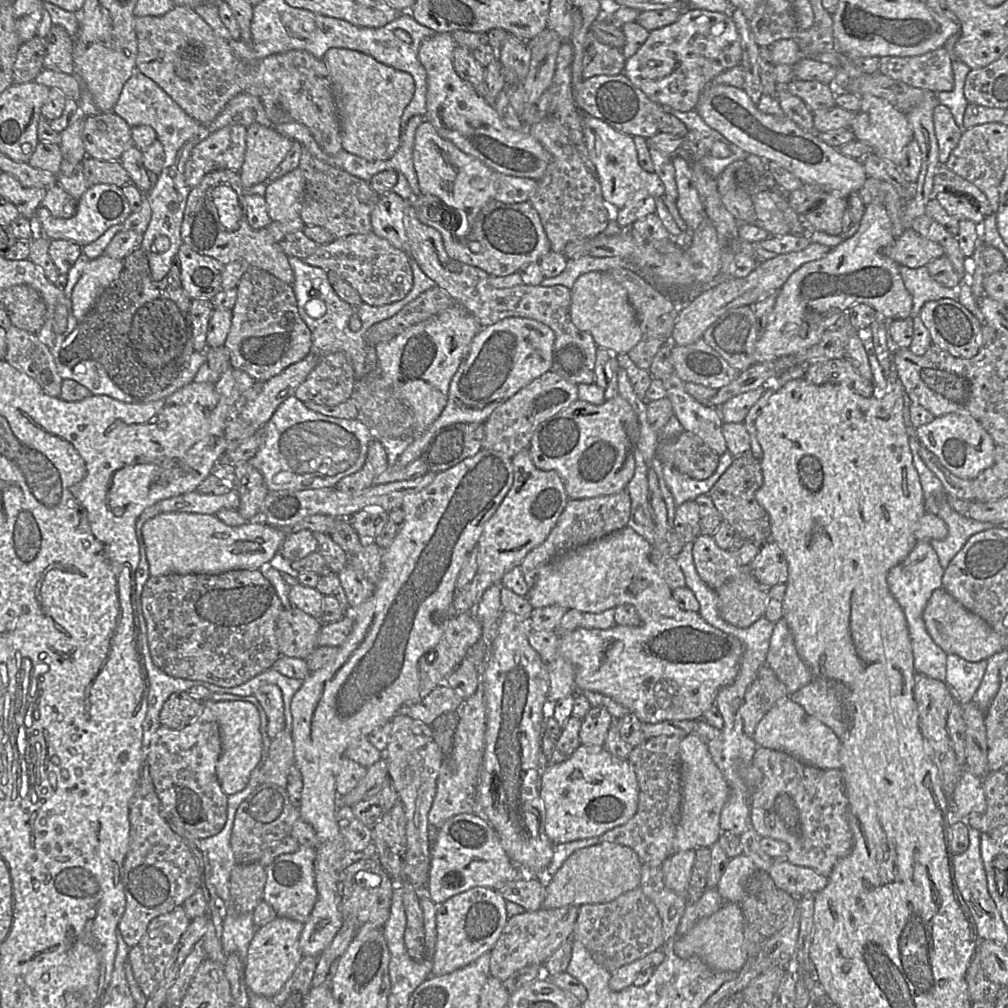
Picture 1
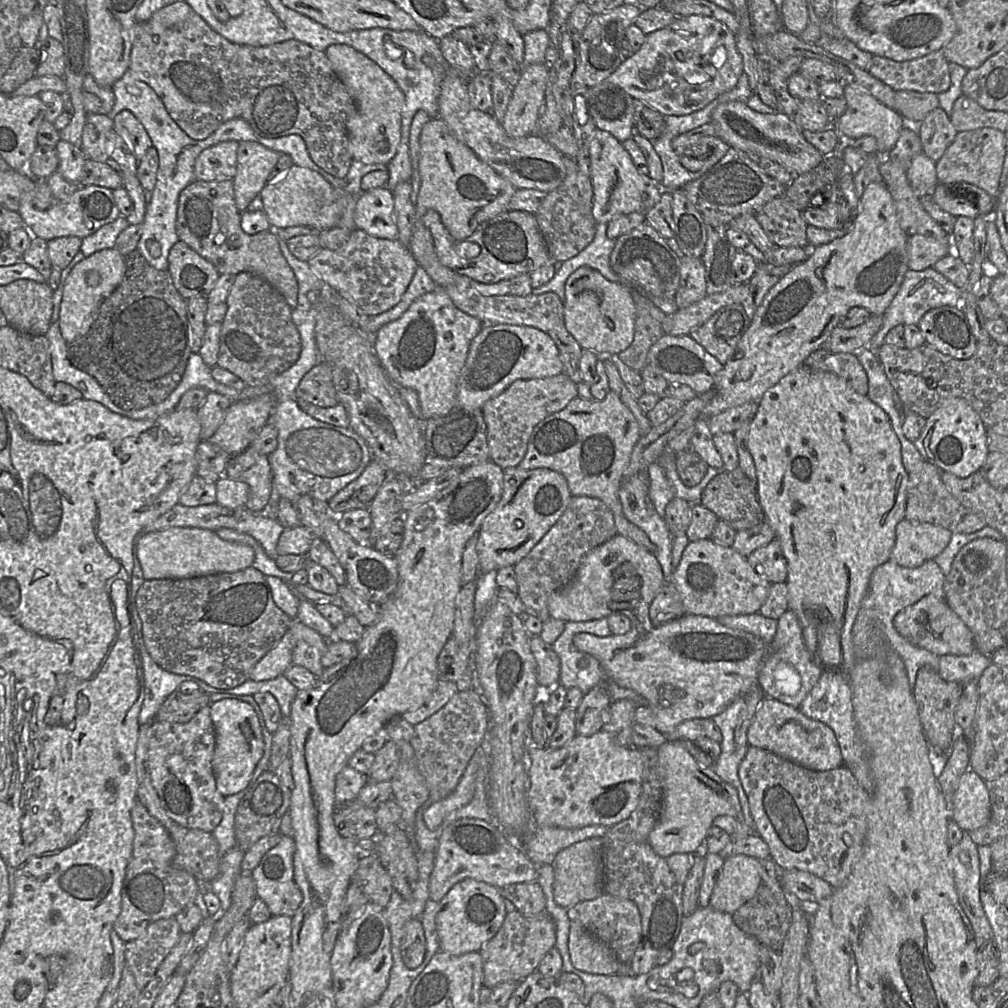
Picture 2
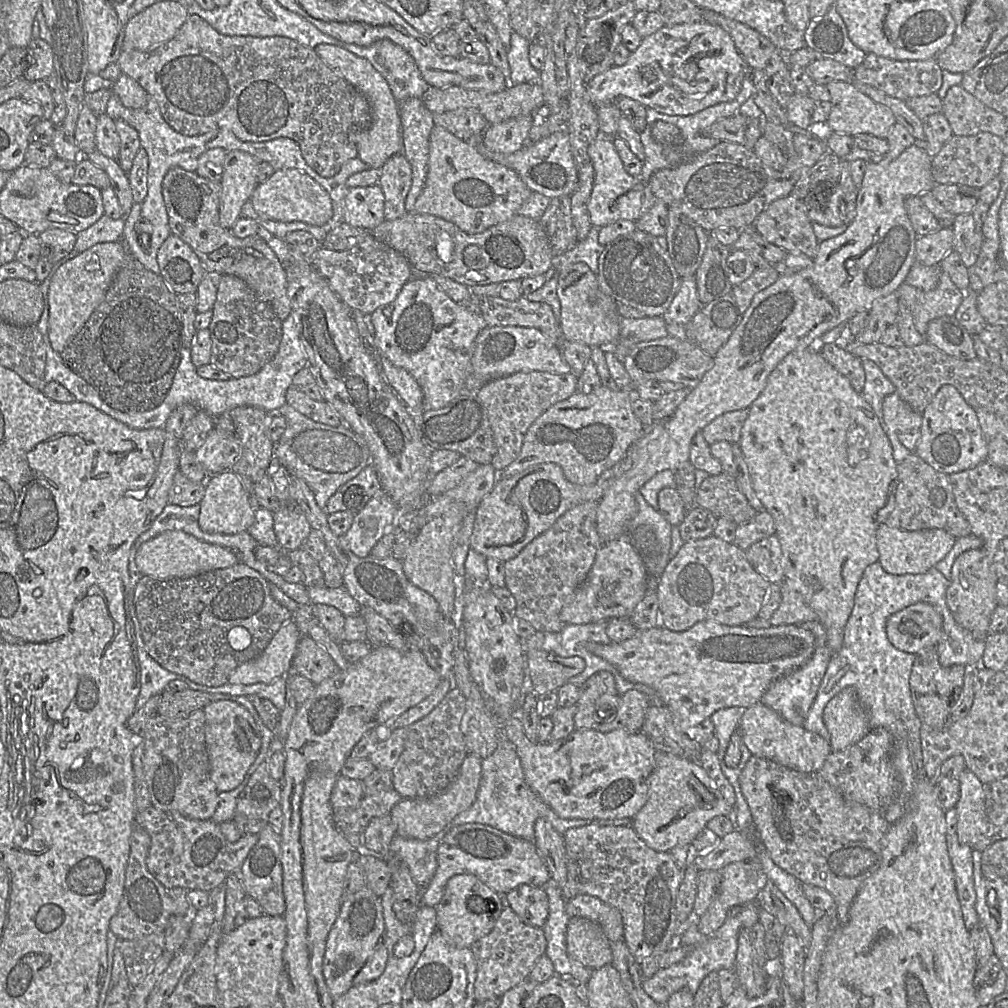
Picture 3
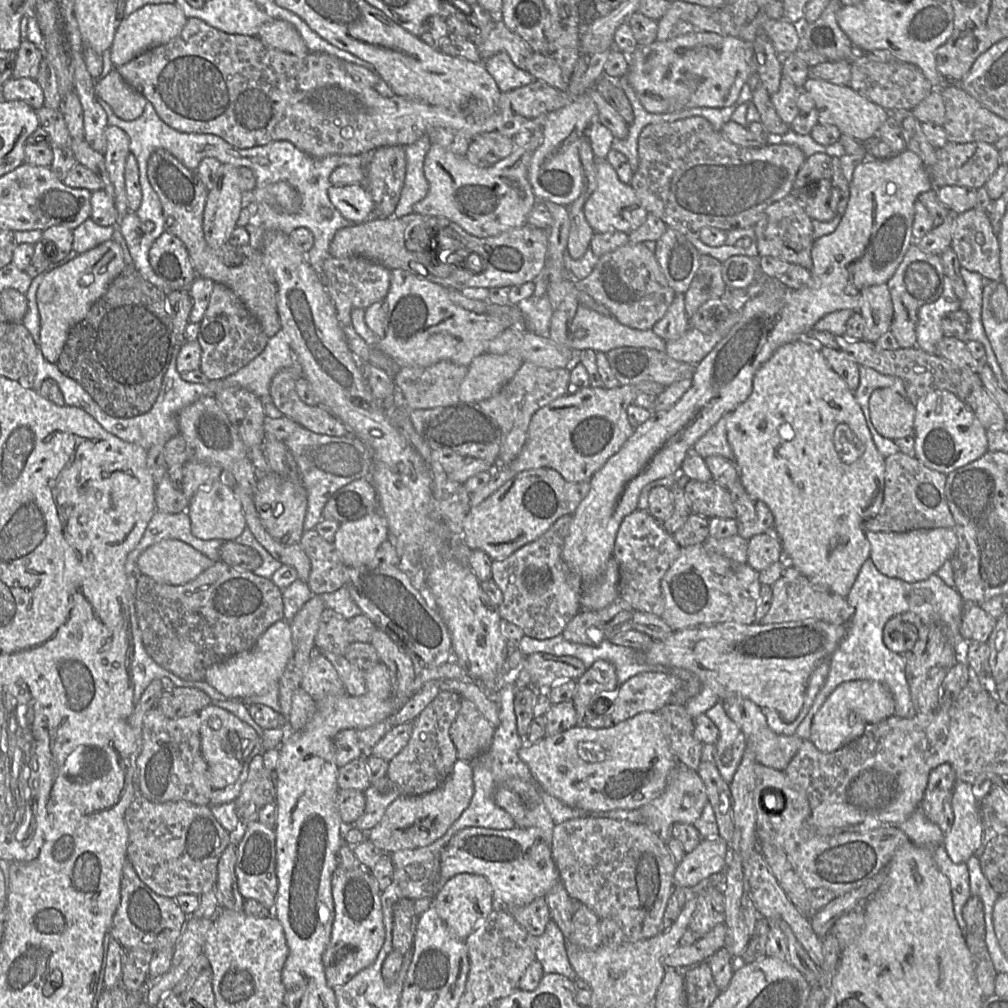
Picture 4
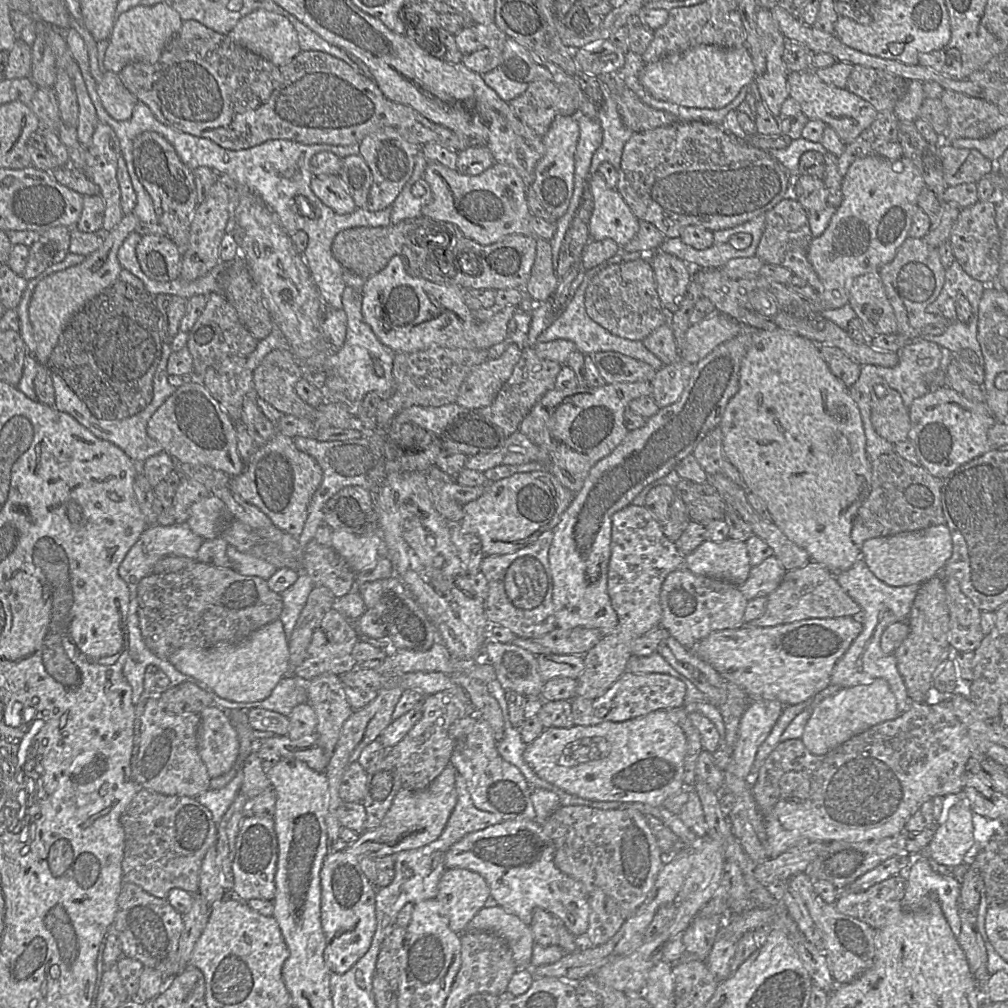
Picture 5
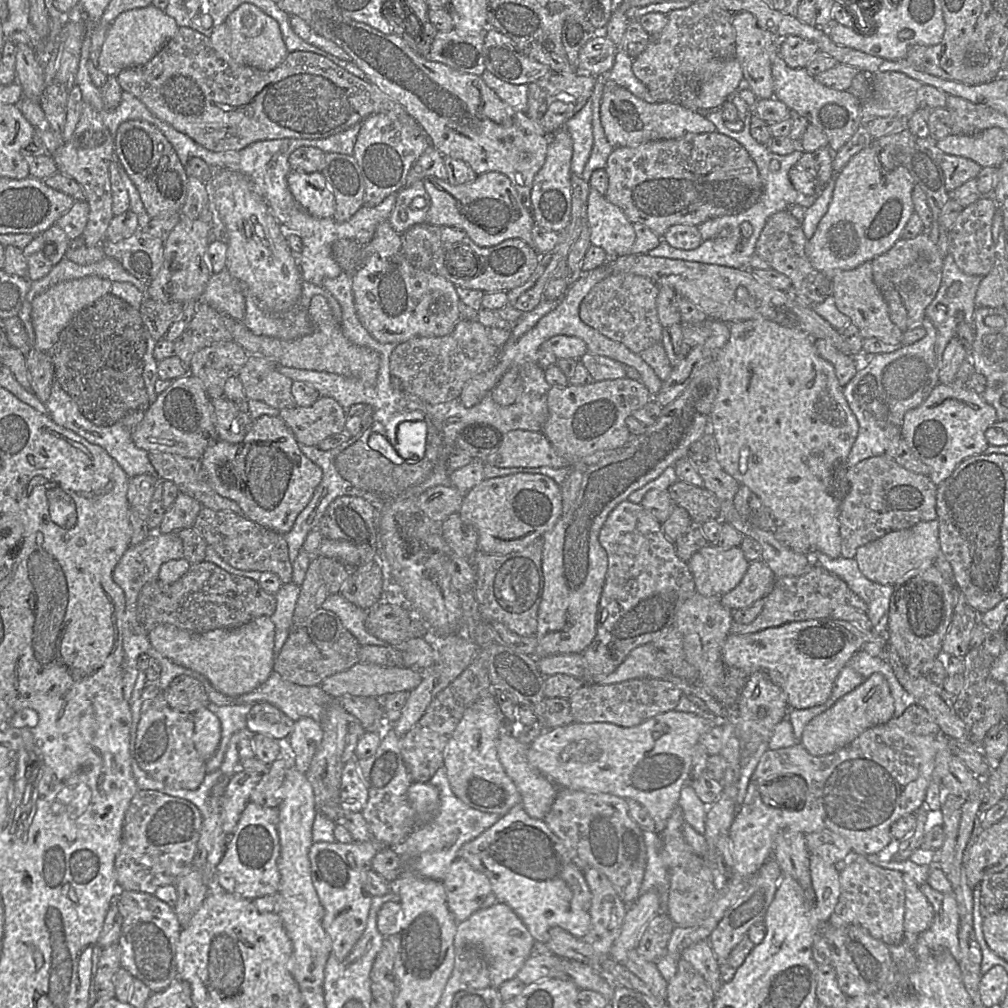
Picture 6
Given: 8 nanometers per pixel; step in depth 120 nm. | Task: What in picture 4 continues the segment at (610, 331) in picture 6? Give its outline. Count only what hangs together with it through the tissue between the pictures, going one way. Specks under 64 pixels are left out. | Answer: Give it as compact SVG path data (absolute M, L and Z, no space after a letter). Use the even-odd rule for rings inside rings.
M626 243L598 258L592 272L583 280L576 281L579 290L604 305L621 324L648 330L667 312L676 293L669 286L655 257L654 251L644 243Z

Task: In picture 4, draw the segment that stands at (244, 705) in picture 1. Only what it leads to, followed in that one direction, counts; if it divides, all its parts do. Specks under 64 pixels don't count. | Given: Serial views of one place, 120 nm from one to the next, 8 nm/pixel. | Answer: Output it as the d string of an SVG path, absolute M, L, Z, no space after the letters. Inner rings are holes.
M212 703L198 714L200 718L200 748L208 765L211 786L213 789L225 788L238 779L244 762L258 743L259 735L247 723Z

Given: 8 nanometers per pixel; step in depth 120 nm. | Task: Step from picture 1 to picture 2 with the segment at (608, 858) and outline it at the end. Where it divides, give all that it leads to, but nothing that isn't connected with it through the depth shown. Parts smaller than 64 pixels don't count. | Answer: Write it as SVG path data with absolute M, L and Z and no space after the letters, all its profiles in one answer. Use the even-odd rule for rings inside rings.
M593 837L574 843L555 857L553 894L555 902L566 910L579 902L593 900L604 892L602 873L602 838Z

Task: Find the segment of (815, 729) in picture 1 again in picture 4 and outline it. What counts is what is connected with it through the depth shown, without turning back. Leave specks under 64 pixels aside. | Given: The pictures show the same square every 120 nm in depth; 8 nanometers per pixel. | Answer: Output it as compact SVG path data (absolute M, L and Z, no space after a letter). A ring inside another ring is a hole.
M739 694L727 696L721 703L727 715L737 724L745 736L746 747L754 752L757 763L784 771L799 750L803 739L795 734L786 736L773 732L768 726L767 718L763 710L751 700Z

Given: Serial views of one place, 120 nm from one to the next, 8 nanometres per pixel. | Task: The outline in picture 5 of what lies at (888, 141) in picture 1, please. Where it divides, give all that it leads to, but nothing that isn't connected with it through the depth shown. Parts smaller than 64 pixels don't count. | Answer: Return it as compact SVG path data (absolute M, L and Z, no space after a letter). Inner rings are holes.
M815 70L789 72L787 75L789 97L795 99L801 106L801 113L808 119L820 120L833 128L841 141L848 145L862 131L870 128L878 112L867 101L850 92L847 88L837 88L823 82Z

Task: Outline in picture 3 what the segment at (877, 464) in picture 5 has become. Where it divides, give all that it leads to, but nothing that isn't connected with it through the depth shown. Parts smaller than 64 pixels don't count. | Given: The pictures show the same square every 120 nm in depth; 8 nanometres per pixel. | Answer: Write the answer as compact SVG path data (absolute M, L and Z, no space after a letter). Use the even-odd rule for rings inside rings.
M916 453L897 463L897 472L895 507L884 525L909 531L943 529L955 538L971 535L970 524L955 502L948 474L937 471Z

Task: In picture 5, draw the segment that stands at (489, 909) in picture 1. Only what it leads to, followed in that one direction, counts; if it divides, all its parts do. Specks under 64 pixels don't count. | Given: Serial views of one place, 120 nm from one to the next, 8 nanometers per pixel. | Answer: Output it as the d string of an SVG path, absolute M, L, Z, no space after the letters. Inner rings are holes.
M451 868L444 871L439 881L436 899L448 918L450 928L461 935L489 896L489 885L480 874Z

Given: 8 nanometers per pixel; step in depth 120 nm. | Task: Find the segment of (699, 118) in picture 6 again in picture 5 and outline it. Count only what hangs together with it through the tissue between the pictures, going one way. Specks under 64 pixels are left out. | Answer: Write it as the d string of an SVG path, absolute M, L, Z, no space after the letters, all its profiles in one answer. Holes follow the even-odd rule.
M618 71L601 73L598 78L616 103L623 123L634 133L681 122L672 114L644 103L627 87Z

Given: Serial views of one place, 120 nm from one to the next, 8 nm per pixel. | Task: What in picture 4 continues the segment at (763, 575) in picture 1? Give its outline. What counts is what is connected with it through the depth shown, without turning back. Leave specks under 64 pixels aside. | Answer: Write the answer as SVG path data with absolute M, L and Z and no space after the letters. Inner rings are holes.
M773 532L757 534L748 540L747 563L757 572L784 560L780 540Z

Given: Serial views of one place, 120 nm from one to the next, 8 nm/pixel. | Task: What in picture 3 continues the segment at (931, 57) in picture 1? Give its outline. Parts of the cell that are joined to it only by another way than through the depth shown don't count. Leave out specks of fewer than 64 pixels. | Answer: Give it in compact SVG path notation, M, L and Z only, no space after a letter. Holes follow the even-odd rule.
M867 53L863 62L853 69L853 79L870 85L885 94L906 101L913 97L937 93L942 85L943 70L936 58L926 60L893 60Z

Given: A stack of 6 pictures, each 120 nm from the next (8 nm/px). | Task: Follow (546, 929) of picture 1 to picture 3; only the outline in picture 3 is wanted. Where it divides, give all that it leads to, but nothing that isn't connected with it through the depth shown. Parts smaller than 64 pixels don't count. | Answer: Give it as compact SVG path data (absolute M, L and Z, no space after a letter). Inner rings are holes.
M510 907L503 909L492 931L470 948L476 963L475 1001L500 999L509 989L528 979L546 947L542 928L525 924Z

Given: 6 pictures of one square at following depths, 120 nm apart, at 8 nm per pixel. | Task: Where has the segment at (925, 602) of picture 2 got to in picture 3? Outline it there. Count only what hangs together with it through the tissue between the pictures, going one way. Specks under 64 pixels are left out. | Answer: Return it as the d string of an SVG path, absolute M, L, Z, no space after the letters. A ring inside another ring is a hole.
M918 602L889 616L886 633L898 650L918 654L929 647L937 648L943 636L942 618L932 605Z

